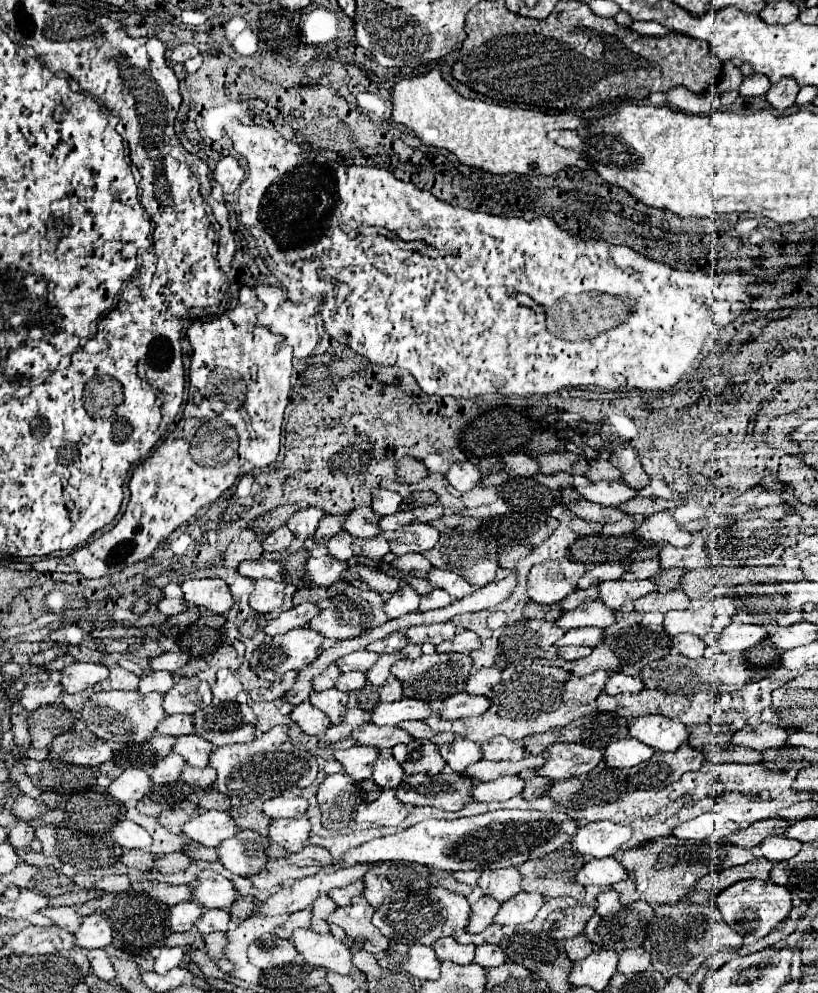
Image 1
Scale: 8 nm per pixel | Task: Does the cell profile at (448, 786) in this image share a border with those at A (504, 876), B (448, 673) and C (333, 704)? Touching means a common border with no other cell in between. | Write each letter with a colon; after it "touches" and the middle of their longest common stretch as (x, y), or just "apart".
A: apart
B: apart
C: apart

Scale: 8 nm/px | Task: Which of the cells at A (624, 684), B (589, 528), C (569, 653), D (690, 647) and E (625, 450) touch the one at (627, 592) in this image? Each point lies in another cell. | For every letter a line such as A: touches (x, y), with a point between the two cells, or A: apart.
A: apart
B: apart
C: apart
D: apart
E: apart

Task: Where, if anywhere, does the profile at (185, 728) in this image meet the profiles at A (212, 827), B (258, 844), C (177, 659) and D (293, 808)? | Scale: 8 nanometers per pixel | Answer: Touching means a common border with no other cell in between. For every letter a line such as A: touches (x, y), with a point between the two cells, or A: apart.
A: apart
B: apart
C: apart
D: apart

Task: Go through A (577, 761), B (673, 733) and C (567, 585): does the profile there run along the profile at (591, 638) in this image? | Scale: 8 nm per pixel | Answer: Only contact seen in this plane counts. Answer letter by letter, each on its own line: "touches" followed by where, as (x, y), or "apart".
A: apart
B: apart
C: apart

